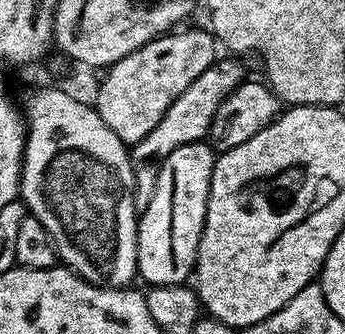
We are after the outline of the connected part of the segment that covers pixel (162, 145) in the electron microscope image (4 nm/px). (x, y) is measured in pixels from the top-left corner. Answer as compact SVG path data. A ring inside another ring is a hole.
M226 56L223 62L222 59L215 61L214 65L200 72L200 76L196 76L196 80L192 80L192 84L188 84L188 88L184 88L180 96L176 96L174 103L164 112L160 124L156 124L156 128L152 128L152 132L148 132L144 140L133 143L130 150L130 163L134 173L135 210L141 212L148 208L152 200L152 192L156 192L158 173L167 156L176 152L176 148L203 141L209 135L210 125L216 116L216 108L220 108L222 101L244 81L242 66L238 62L241 61Z

